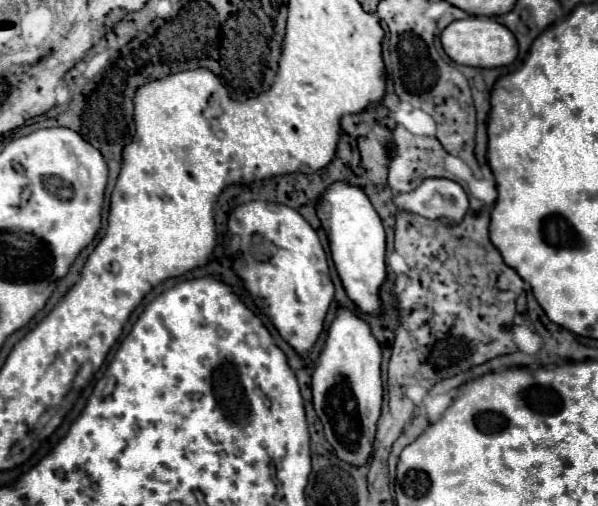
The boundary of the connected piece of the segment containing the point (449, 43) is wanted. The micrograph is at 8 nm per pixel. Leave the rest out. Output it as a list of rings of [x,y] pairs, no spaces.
[[[473,16],[465,20],[455,20],[451,22],[443,32],[441,32],[441,44],[445,54],[463,66],[473,66],[473,68],[503,68],[515,62],[517,58],[517,40],[511,30],[507,30],[503,24],[489,20],[485,16]]]

